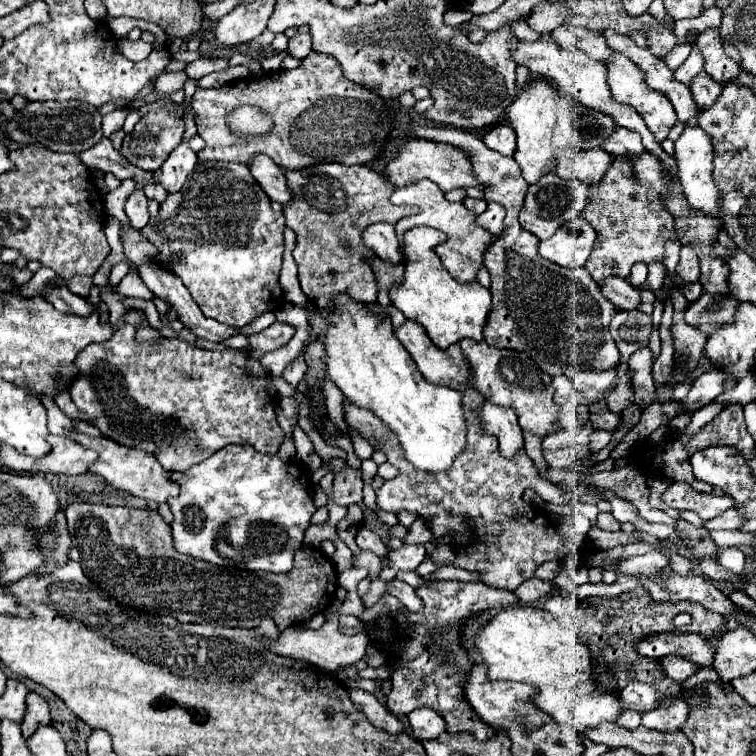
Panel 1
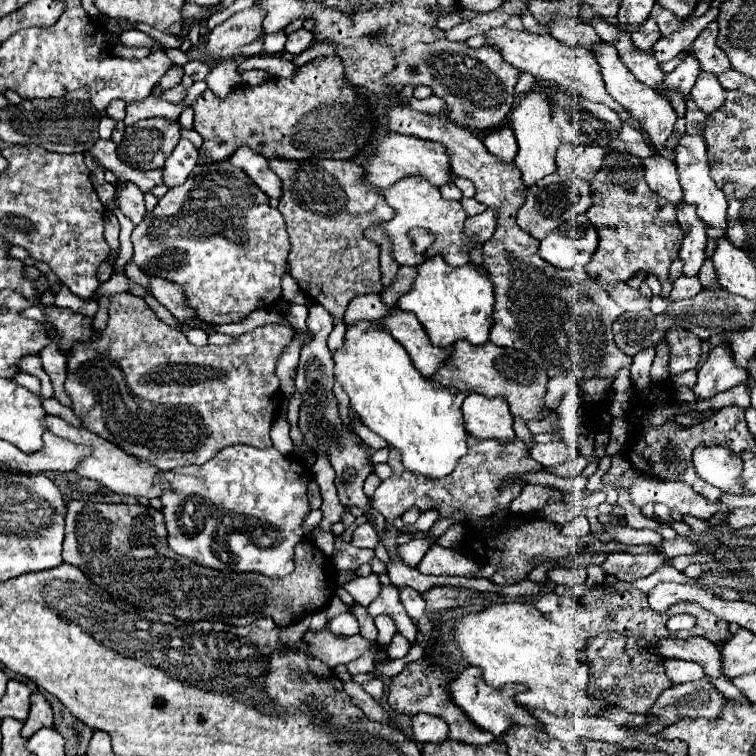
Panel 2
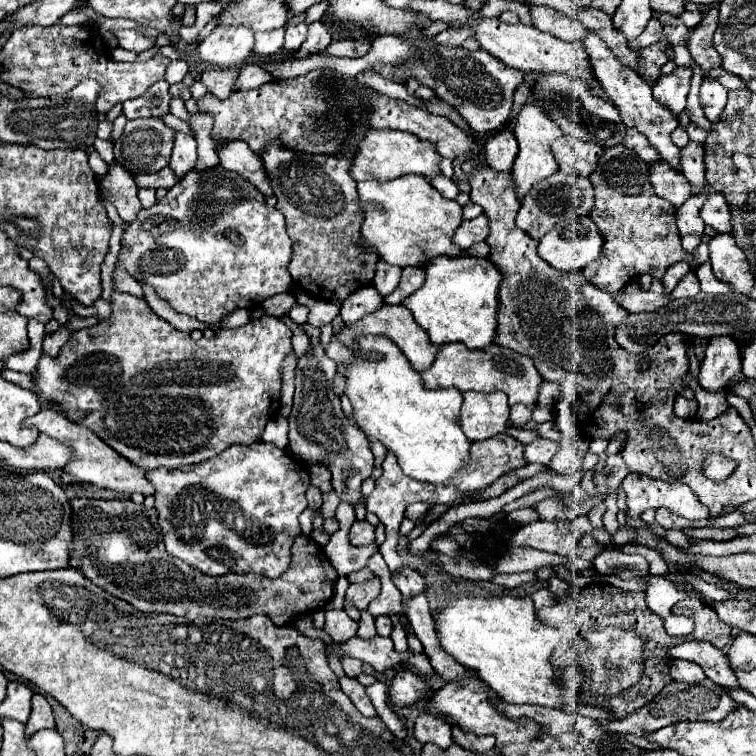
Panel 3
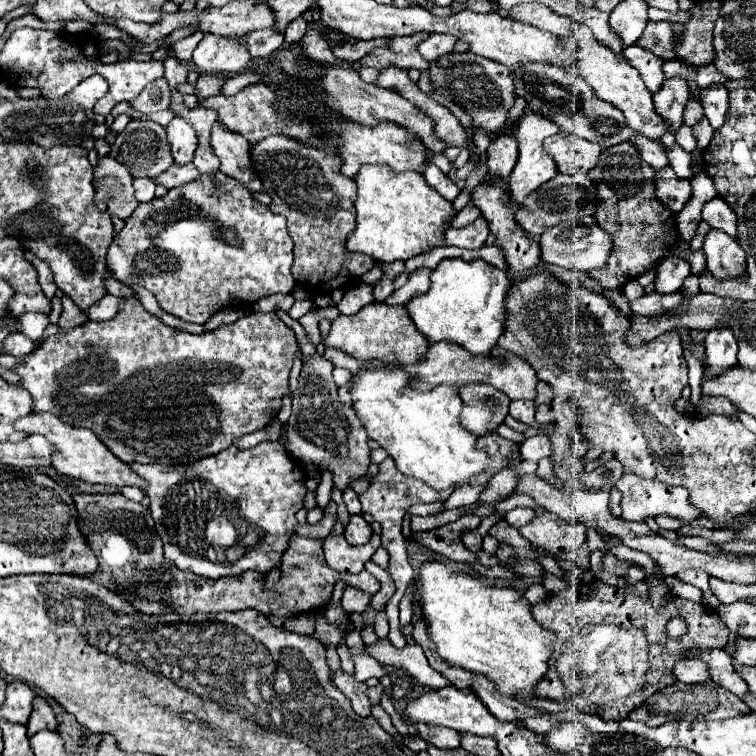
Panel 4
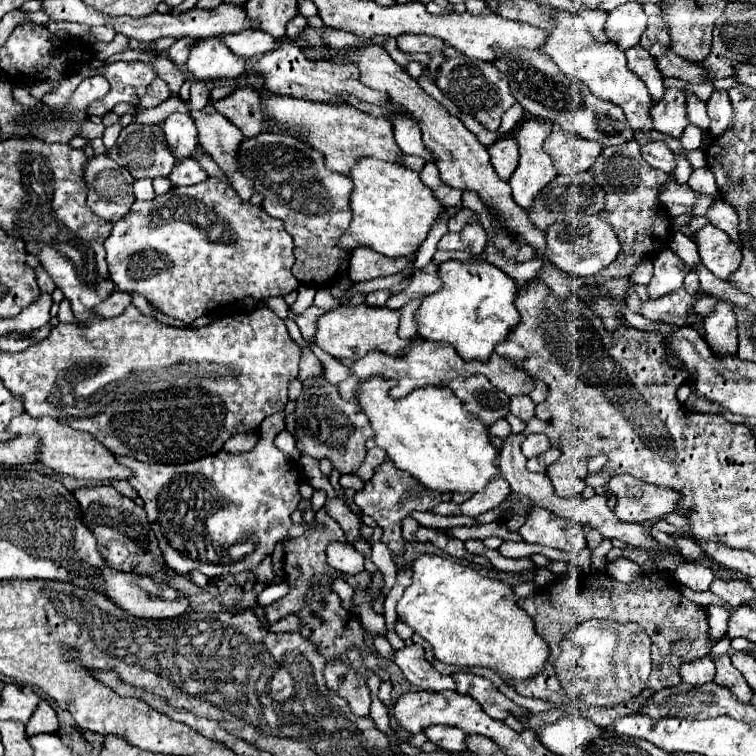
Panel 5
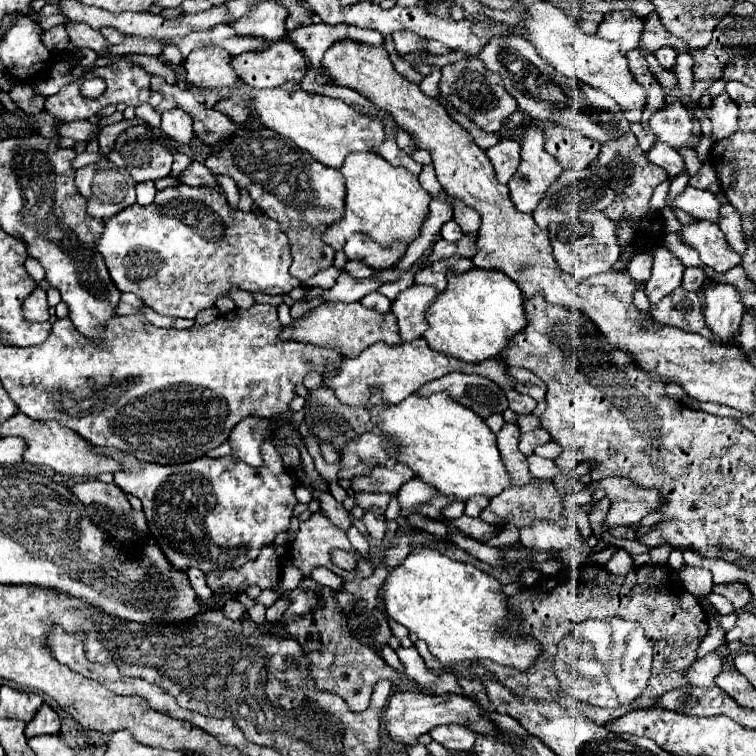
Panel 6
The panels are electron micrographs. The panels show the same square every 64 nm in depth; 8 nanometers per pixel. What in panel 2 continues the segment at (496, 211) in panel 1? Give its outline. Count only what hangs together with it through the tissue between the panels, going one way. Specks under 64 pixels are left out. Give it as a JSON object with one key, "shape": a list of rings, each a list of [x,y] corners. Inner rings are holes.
{"shape":[[[486,210],[486,212],[466,220],[466,224],[464,224],[464,236],[466,236],[468,242],[480,242],[480,244],[484,244],[492,236],[494,224],[496,224],[494,212]]]}

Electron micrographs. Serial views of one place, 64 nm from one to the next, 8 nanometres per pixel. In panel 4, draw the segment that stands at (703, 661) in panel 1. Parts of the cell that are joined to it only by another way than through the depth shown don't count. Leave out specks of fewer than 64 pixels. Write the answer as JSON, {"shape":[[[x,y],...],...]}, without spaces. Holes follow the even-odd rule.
{"shape":[[[708,650],[708,652],[700,652],[698,658],[702,658],[704,662],[708,662],[710,668],[710,676],[716,684],[720,684],[722,688],[728,688],[732,694],[736,696],[744,696],[748,694],[748,686],[744,684],[742,676],[734,670],[732,666],[732,658],[728,656],[726,650]]]}

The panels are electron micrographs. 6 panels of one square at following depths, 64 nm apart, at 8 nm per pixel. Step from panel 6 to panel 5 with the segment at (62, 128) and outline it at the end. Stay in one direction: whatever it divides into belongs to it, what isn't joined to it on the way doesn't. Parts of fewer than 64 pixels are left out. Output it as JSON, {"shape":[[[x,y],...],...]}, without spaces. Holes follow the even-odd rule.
{"shape":[[[88,120],[80,126],[78,136],[86,138],[86,140],[94,140],[94,138],[102,138],[102,132],[104,132],[104,124],[94,124],[94,122]]]}

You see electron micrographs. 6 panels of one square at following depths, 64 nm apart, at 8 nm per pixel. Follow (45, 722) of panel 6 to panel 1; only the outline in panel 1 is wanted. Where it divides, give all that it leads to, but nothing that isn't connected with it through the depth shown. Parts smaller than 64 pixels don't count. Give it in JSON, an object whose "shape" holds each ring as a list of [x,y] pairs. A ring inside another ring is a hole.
{"shape":[[[36,692],[28,694],[26,706],[28,706],[26,716],[20,726],[22,726],[22,736],[30,738],[36,732],[36,728],[50,724],[50,710],[48,710],[48,702]]]}

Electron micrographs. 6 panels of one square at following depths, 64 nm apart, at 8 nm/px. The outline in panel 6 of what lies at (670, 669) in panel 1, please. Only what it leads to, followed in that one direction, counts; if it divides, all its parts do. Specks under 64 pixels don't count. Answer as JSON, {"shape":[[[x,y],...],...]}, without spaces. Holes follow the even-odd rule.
{"shape":[[[712,650],[710,654],[706,654],[702,660],[696,660],[692,664],[692,668],[688,670],[688,682],[700,688],[710,688],[714,686],[714,678],[722,672],[722,666],[726,664],[728,656]]]}

